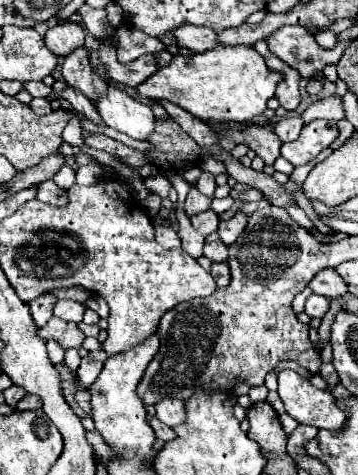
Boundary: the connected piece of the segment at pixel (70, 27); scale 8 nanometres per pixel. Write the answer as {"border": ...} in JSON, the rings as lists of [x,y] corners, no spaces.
{"border":[[[59,23],[45,33],[45,45],[59,57],[73,53],[83,47],[85,33],[79,23]]]}

